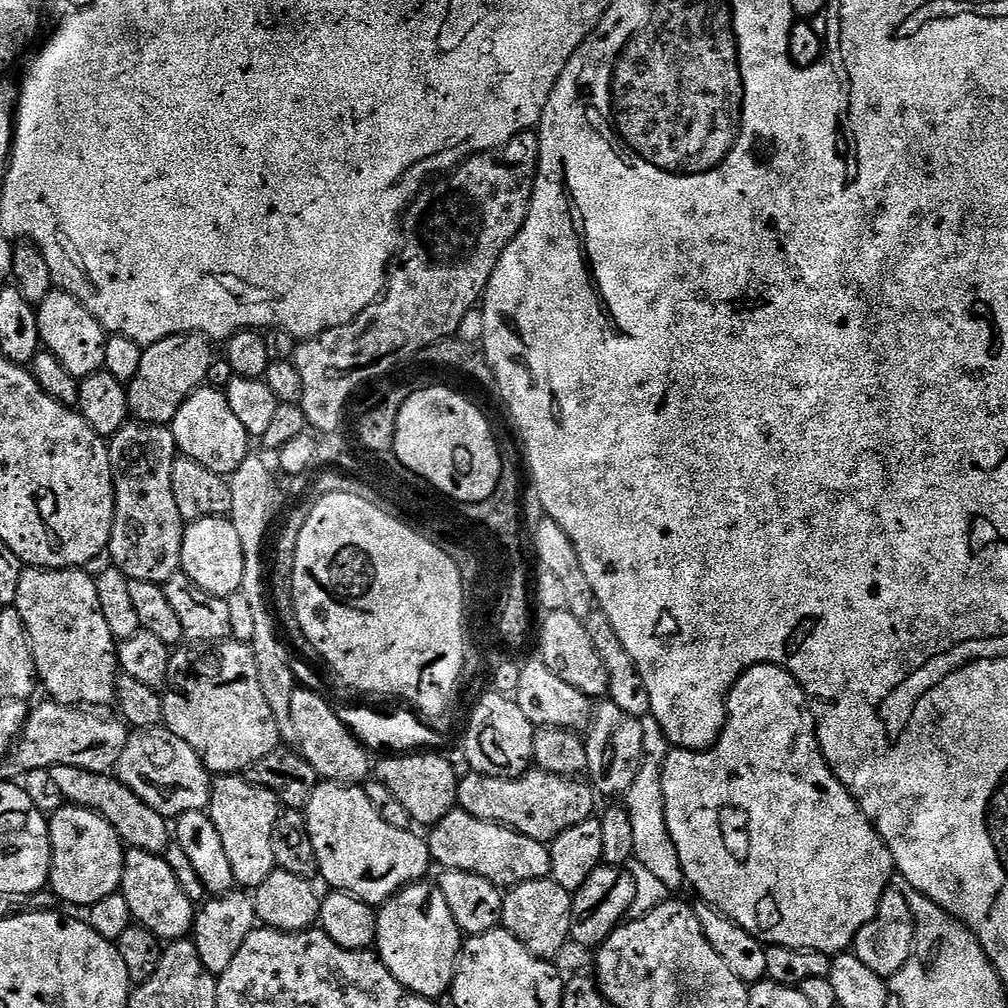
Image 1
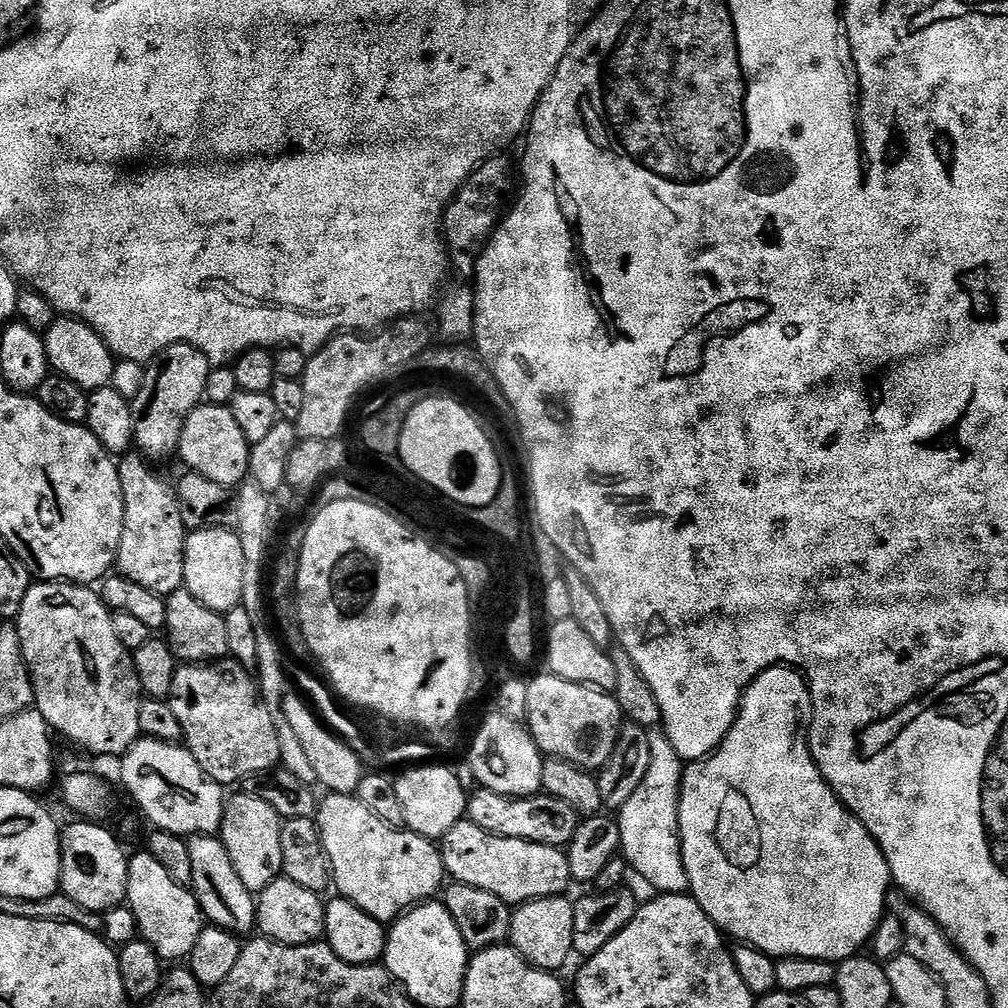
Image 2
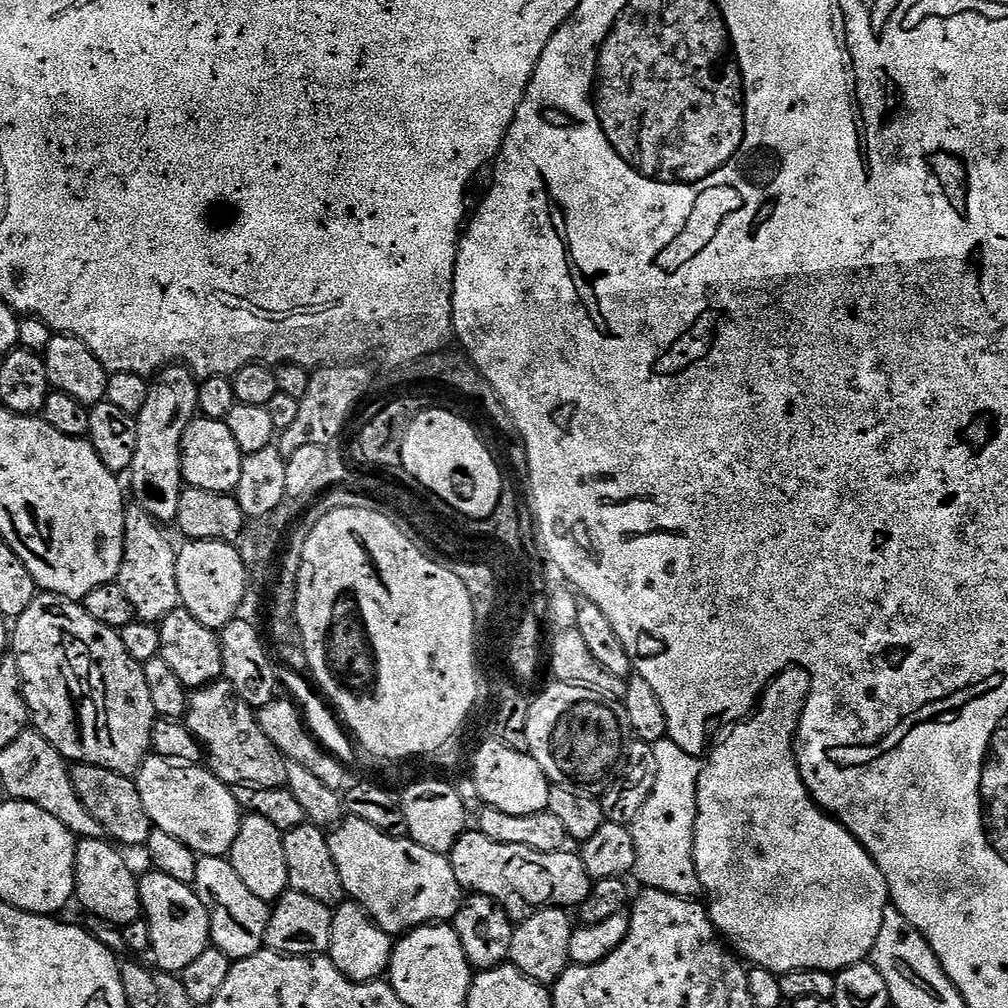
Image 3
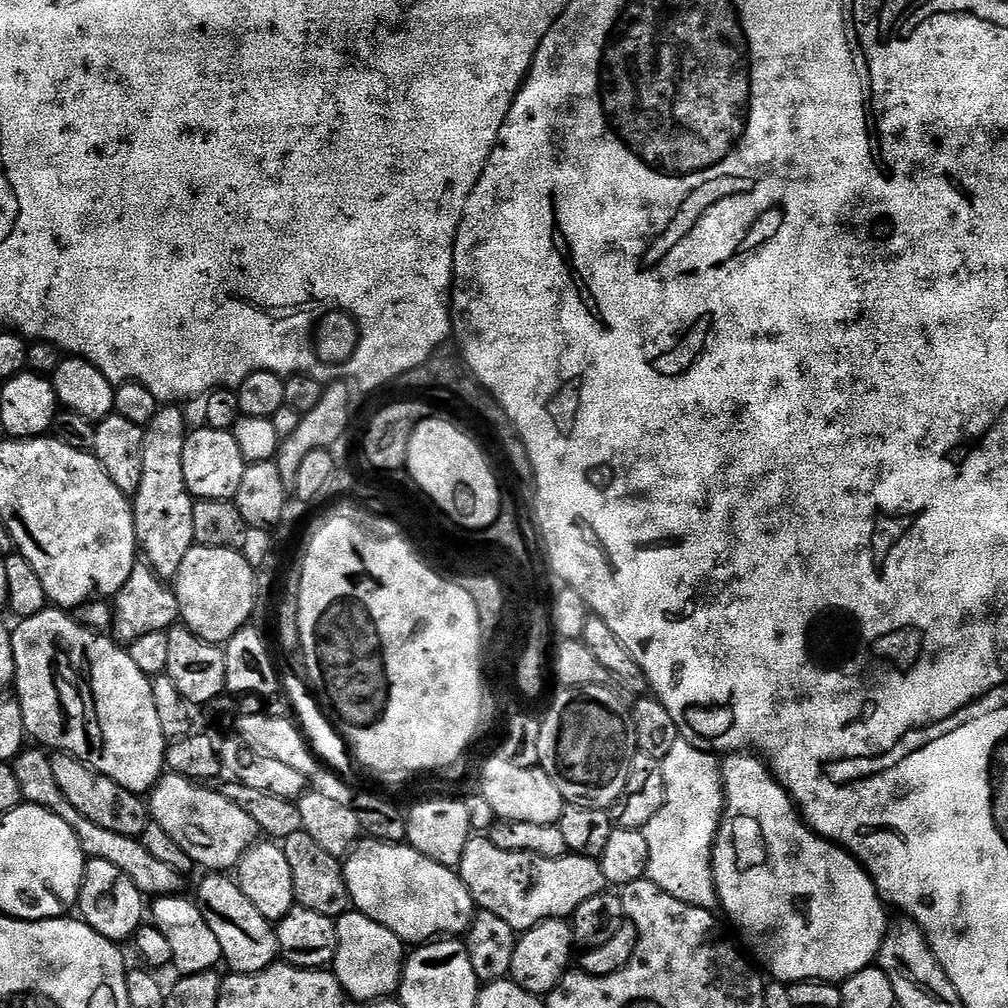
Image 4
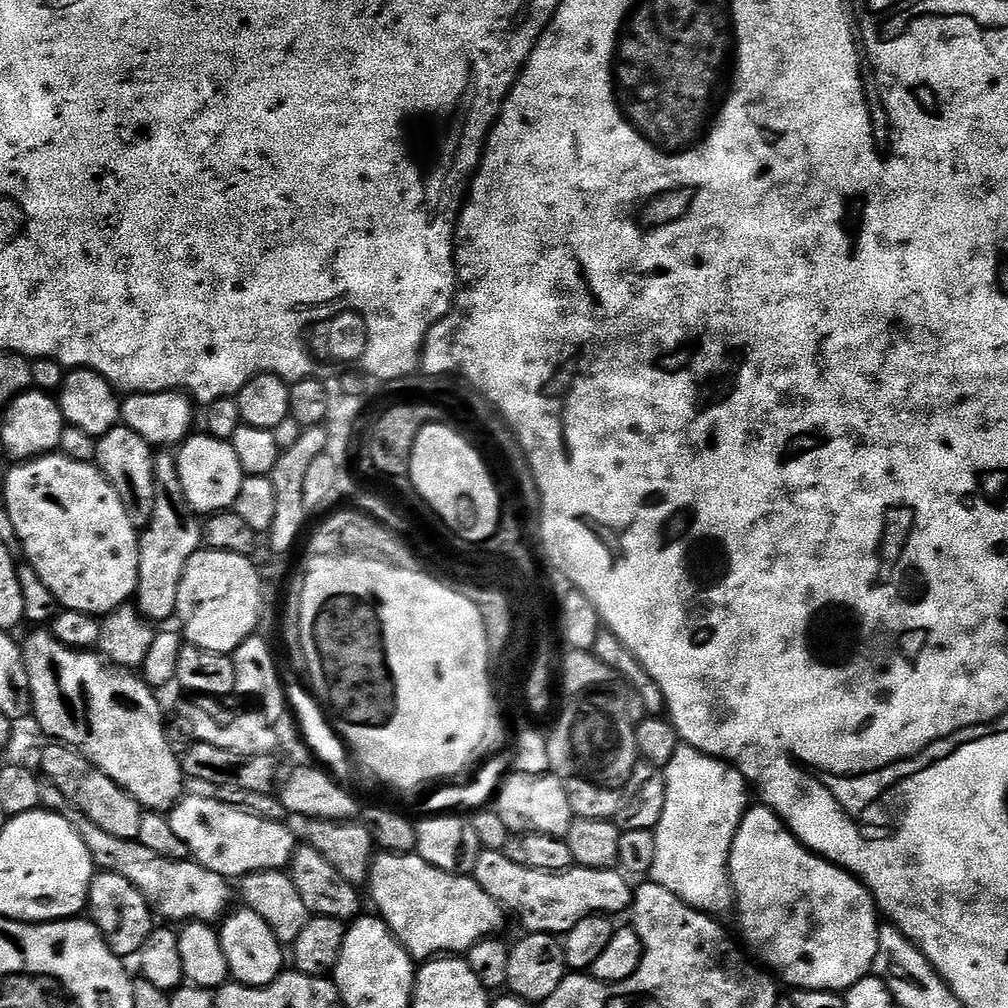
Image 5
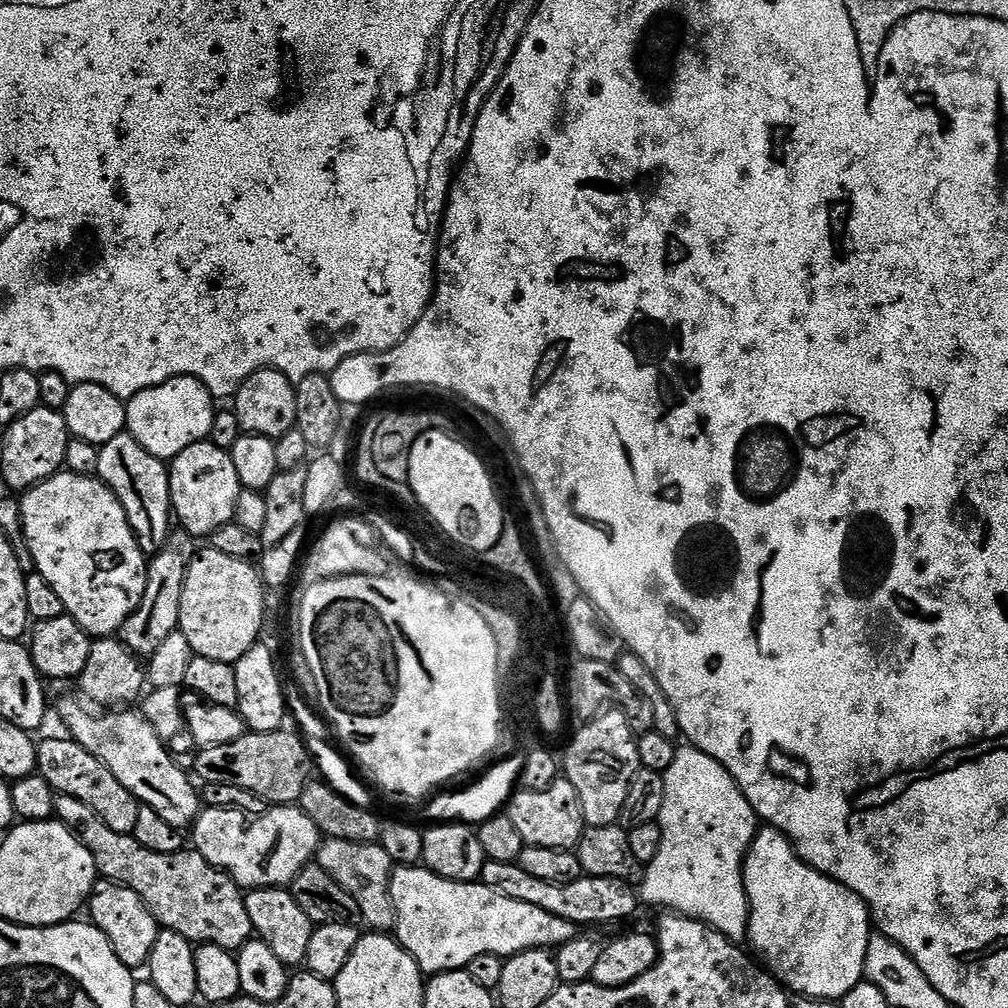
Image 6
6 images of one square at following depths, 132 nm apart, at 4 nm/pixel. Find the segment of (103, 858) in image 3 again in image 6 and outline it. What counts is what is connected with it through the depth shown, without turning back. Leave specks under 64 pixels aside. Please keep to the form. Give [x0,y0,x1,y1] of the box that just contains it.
[86,879,162,970]

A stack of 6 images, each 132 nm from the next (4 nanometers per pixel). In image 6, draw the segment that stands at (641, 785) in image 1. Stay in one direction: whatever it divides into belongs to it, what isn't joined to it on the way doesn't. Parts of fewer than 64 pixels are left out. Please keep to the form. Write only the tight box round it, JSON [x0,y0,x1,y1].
[638,746,758,941]

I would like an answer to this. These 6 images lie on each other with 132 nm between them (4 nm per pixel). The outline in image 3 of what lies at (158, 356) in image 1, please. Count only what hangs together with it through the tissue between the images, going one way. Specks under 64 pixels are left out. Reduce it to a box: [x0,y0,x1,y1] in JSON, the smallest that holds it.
[130,366,198,522]

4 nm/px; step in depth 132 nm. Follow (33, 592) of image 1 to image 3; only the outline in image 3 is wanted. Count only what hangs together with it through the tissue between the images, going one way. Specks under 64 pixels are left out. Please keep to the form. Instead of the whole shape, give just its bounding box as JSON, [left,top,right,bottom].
[10,594,158,776]

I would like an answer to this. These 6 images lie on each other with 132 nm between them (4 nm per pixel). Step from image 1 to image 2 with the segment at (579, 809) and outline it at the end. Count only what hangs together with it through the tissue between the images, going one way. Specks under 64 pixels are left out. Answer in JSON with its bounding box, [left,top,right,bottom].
[466,787,581,849]

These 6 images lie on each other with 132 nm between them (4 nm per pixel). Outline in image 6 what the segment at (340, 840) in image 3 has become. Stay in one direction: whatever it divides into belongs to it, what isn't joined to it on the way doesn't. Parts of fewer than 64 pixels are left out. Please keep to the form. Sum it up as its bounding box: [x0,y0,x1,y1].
[390,866,578,974]

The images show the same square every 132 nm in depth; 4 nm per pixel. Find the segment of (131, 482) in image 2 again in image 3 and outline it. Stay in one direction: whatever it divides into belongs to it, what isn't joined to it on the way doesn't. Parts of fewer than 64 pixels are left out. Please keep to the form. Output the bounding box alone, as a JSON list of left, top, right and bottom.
[118,506,181,625]

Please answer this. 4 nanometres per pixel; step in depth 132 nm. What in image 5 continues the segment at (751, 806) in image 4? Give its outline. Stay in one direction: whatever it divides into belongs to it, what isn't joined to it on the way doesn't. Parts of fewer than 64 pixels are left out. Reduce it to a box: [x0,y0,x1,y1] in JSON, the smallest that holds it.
[728,806,881,993]

